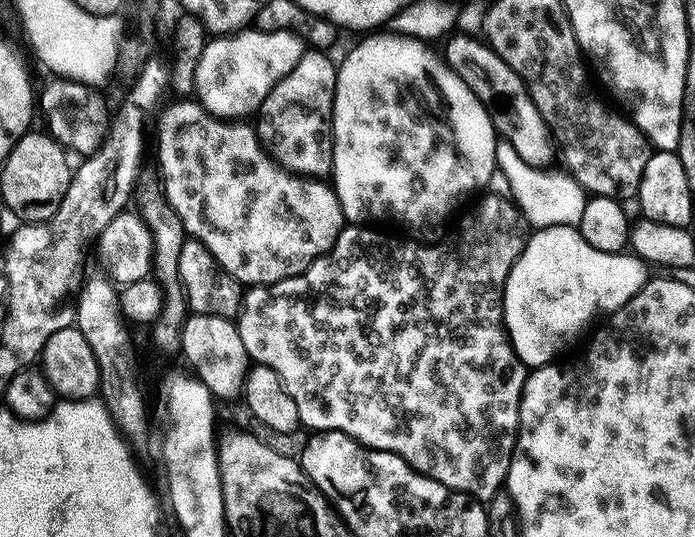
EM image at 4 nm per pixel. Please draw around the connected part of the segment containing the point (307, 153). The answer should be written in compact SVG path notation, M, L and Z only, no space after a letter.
M306 50L302 58L290 70L290 74L282 77L266 94L258 113L268 123L272 136L276 141L270 144L270 155L281 168L305 178L324 178L332 171L332 111L336 97L336 69L330 62L327 51Z

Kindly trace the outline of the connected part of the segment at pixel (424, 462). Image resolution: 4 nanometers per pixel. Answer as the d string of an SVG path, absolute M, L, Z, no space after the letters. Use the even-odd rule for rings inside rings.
M507 195L483 196L479 197L481 200L477 202L476 209L461 218L453 244L432 244L429 248L423 248L412 240L396 244L394 237L375 232L372 226L344 227L331 250L315 260L303 276L291 276L277 284L249 287L242 296L238 327L249 361L266 366L278 374L284 389L290 398L294 398L294 406L298 406L300 422L305 429L344 432L368 448L402 457L414 471L442 482L442 486L487 502L495 492L505 487L508 479L512 452L516 448L516 434L520 431L520 399L529 369L512 349L504 326L504 287L514 262L524 249L525 225L519 208Z

